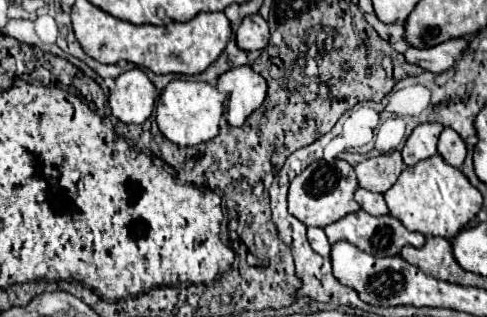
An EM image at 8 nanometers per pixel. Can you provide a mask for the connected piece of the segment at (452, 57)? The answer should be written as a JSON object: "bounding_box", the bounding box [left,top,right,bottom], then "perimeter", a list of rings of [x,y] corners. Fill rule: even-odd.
{"bounding_box":[404,38,468,72],"perimeter":[[[452,38],[432,48],[414,48],[408,46],[404,50],[404,58],[410,64],[416,64],[428,72],[444,72],[448,70],[468,48],[468,38]]]}

